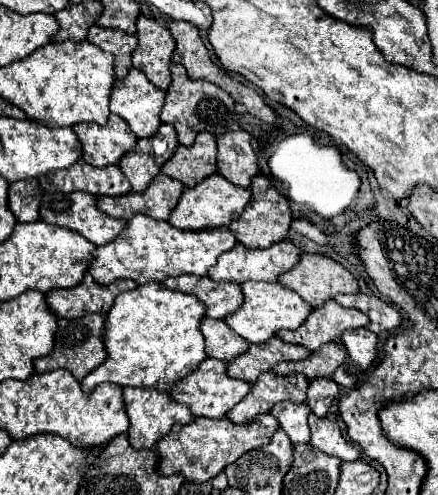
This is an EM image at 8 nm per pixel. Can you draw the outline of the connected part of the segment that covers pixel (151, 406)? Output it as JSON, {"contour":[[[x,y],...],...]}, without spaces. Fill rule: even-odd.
{"contour":[[[124,389],[124,405],[126,413],[130,417],[130,429],[128,429],[128,441],[134,449],[152,449],[162,437],[166,437],[174,423],[190,423],[194,421],[194,415],[190,409],[182,403],[170,401],[170,393],[162,393],[158,389]]]}

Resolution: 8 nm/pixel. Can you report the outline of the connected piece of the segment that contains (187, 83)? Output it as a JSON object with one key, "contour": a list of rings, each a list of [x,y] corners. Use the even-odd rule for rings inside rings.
{"contour":[[[172,63],[172,85],[166,91],[166,103],[162,107],[162,123],[170,123],[178,131],[180,145],[190,147],[198,131],[210,131],[214,135],[222,135],[230,129],[238,127],[238,105],[236,101],[218,85],[212,85],[202,79],[190,79],[182,65]]]}

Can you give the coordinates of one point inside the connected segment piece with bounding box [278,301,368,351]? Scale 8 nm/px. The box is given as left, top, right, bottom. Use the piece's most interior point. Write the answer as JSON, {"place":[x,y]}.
{"place":[327,323]}

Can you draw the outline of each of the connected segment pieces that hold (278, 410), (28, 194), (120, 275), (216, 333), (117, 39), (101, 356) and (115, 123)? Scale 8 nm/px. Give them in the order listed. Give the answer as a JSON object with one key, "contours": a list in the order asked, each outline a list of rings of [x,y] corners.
{"contours":[[[[282,401],[272,407],[270,411],[274,417],[278,417],[280,427],[286,431],[290,441],[296,443],[308,443],[310,441],[310,427],[308,427],[308,415],[310,407],[306,403],[296,405],[292,401]]],[[[22,179],[22,181],[10,183],[8,201],[18,221],[24,221],[24,223],[38,221],[38,205],[40,205],[42,193],[44,191],[38,179]]],[[[138,215],[126,223],[126,229],[118,239],[102,245],[94,253],[94,261],[88,271],[100,285],[110,285],[118,279],[132,279],[136,283],[164,281],[166,277],[180,277],[184,273],[204,277],[216,263],[216,257],[238,245],[234,233],[228,227],[214,227],[202,231],[182,231],[168,221],[154,221],[152,217]]],[[[212,317],[202,321],[202,333],[206,339],[206,353],[214,359],[232,361],[250,347],[250,343],[242,341],[242,337],[236,337],[236,333],[224,321]]],[[[92,25],[88,31],[88,41],[114,55],[116,79],[126,77],[132,67],[132,53],[138,43],[136,35],[126,35],[116,29],[102,29],[100,25]]],[[[94,313],[84,315],[78,319],[58,319],[58,331],[54,339],[54,349],[50,355],[40,357],[34,361],[34,369],[38,373],[42,371],[54,371],[54,369],[70,369],[72,375],[82,381],[90,371],[94,371],[98,365],[106,359],[106,347],[104,347],[104,325],[106,325],[106,313]]],[[[110,113],[106,125],[78,123],[72,129],[82,143],[84,161],[94,167],[118,165],[120,159],[130,153],[138,141],[128,123],[114,113]]]]}

